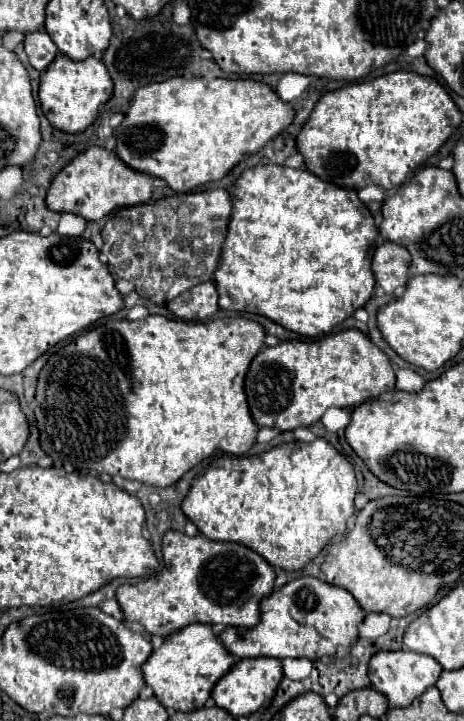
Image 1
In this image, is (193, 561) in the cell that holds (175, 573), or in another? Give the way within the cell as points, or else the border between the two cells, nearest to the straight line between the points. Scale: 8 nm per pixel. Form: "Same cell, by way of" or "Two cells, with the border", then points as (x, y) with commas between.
Same cell, by way of (188, 572)

